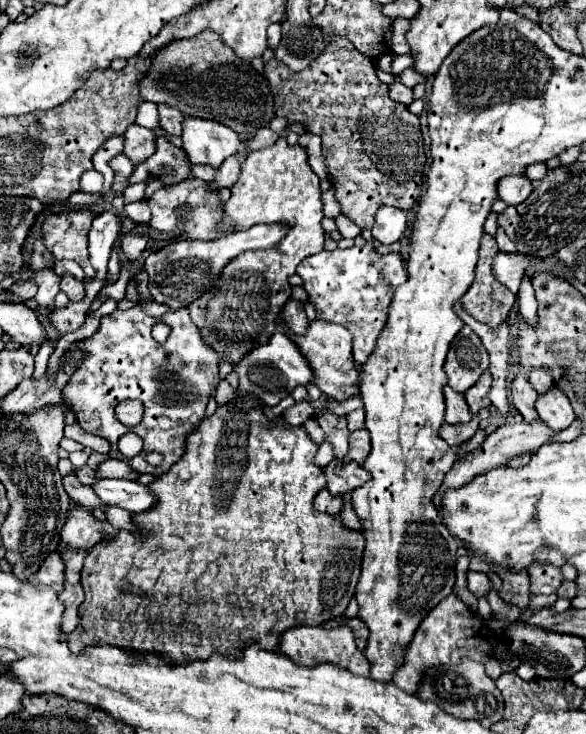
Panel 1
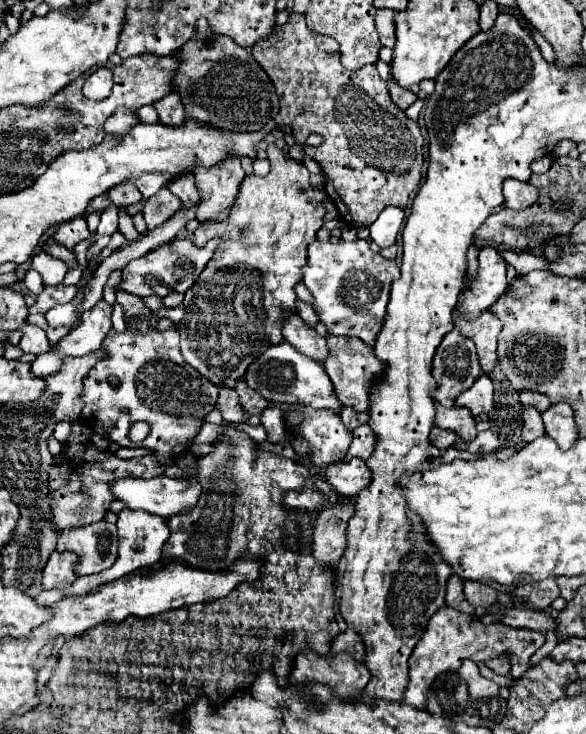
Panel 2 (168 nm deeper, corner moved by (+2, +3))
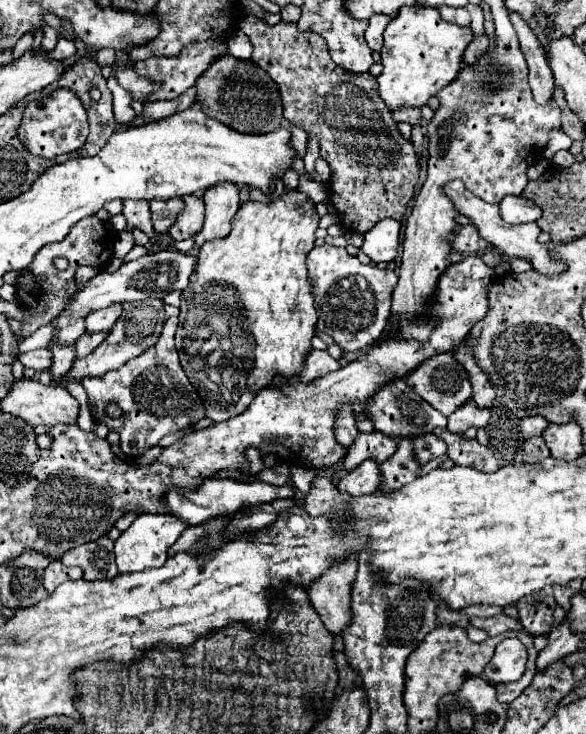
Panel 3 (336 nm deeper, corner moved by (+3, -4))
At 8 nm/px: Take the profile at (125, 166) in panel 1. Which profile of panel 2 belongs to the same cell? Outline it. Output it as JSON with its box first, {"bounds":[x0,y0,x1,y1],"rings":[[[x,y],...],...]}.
{"bounds":[106,183,142,207],"rings":[[[122,183],[122,185],[114,187],[114,189],[110,189],[106,195],[108,195],[108,197],[112,199],[112,203],[118,205],[118,207],[134,205],[134,203],[140,203],[140,201],[142,201],[140,191],[138,191],[132,183]]]}

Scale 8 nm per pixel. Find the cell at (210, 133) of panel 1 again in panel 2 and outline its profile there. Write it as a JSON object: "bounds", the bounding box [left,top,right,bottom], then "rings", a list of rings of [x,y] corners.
{"bounds":[194,157,246,223],"rings":[[[230,157],[228,161],[222,161],[210,169],[196,167],[194,179],[200,191],[200,205],[196,219],[200,223],[226,219],[230,207],[236,201],[244,177],[246,173],[240,167],[238,157]]]}

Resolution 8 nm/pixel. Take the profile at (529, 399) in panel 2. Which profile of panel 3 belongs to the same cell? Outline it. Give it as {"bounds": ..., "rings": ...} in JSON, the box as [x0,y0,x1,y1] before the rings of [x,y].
{"bounds":[521,416,549,438],"rings":[[[527,416],[521,420],[521,434],[523,438],[529,438],[529,436],[539,436],[545,426],[549,426],[549,422],[543,418],[543,416]]]}

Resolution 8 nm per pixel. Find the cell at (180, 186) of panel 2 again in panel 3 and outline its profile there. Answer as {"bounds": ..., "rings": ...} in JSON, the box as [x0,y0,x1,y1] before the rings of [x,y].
{"bounds":[169,194,203,240],"rings":[[[195,194],[183,196],[181,200],[185,202],[185,208],[177,216],[177,222],[169,228],[169,234],[173,240],[191,238],[203,226],[203,200],[197,198]]]}

